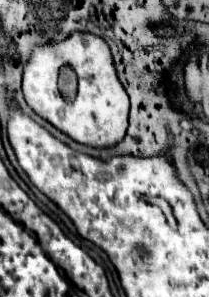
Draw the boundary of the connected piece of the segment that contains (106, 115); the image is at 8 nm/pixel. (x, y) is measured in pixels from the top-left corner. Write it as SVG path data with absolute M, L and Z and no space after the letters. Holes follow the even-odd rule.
M73 33L61 43L41 45L33 49L33 55L23 71L23 95L27 105L73 141L89 147L113 147L125 137L129 97L117 79L111 51L107 43L91 33ZM61 67L71 67L79 79L79 93L75 101L63 101L57 89L57 77Z

